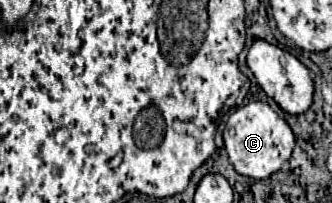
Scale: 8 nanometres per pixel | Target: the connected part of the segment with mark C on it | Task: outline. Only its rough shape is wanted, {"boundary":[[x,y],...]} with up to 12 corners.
{"boundary":[[267,102],[227,120],[233,168],[255,180],[291,160],[295,134]]}

